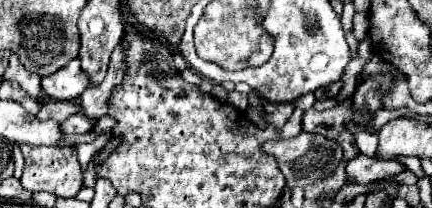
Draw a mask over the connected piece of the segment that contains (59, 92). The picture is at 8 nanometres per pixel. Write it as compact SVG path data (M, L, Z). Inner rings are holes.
M73 59L53 75L43 77L41 85L43 93L55 101L75 101L89 87L89 79L83 75L79 59Z

